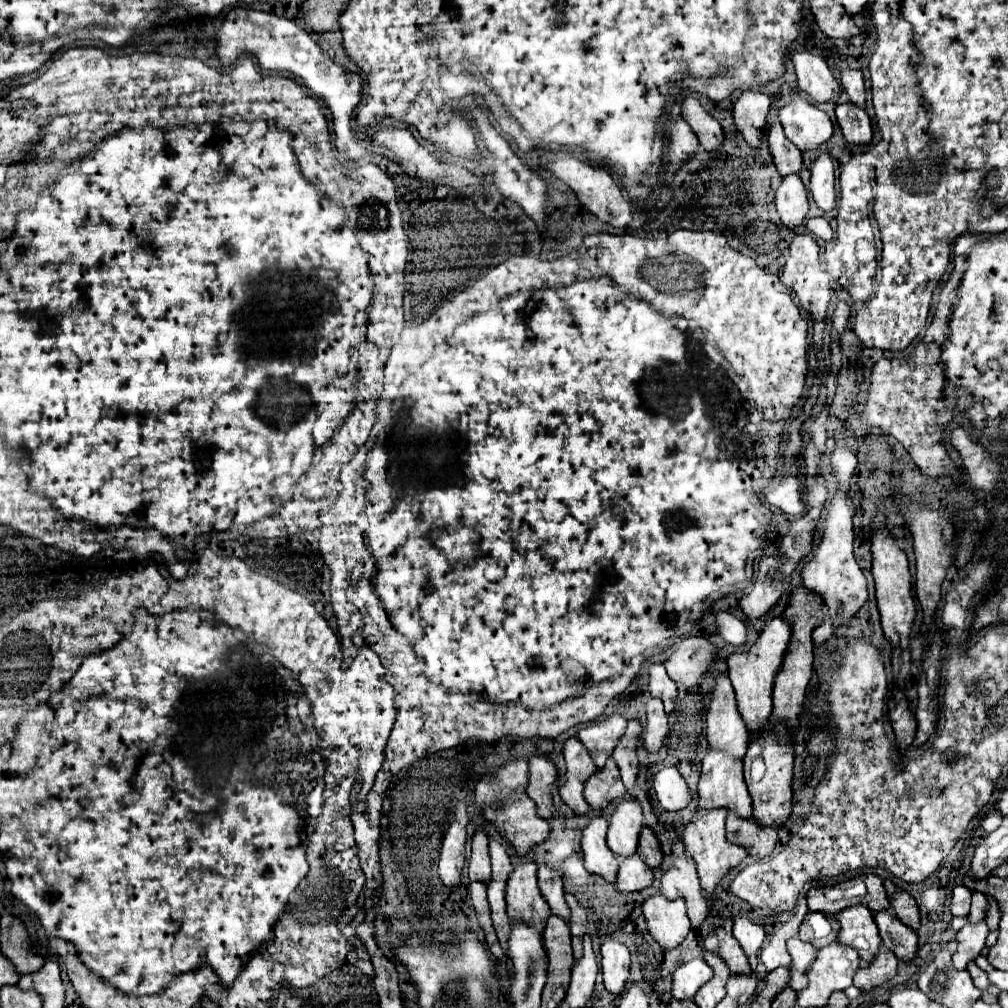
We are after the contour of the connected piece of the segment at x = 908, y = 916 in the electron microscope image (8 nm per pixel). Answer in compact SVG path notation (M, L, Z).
M884 881L884 889L888 893L888 899L890 899L890 905L896 913L896 917L908 925L910 929L918 931L920 927L920 913L918 913L918 905L916 901L902 889L898 889L892 881Z

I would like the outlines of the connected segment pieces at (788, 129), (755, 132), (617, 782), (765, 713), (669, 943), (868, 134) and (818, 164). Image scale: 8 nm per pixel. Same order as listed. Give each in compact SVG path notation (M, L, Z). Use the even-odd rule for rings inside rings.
M794 99L786 107L782 107L780 123L784 127L786 137L800 151L818 149L834 133L830 117L806 99Z
M744 91L734 103L734 123L750 147L760 147L766 129L766 115L770 111L770 97L760 91Z
M612 757L606 761L606 767L596 771L584 785L584 797L594 811L602 811L608 803L622 799L624 793L626 787L622 785L618 765Z
M780 617L772 619L766 623L764 631L760 633L758 641L750 647L748 653L736 653L728 657L728 677L734 685L736 691L736 701L738 701L738 711L746 723L748 733L758 735L760 729L766 729L770 713L772 713L772 681L782 665L784 651L790 641L790 625L782 621Z
M654 895L642 905L644 919L650 935L662 949L676 949L690 931L690 919L686 915L684 899L668 901L664 895Z
M854 103L836 105L836 119L850 145L866 145L872 141L874 129L868 113Z
M822 153L812 163L812 179L810 179L810 191L814 195L816 205L822 211L832 211L836 207L836 189L834 189L834 163L830 155Z

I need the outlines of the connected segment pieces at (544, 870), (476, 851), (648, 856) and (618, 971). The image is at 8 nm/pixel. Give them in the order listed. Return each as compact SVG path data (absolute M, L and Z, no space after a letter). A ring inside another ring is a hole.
M540 865L538 867L538 887L540 887L540 893L544 895L546 903L550 905L552 915L558 915L568 923L570 921L570 909L564 901L562 877L554 869L550 869L546 865Z
M478 831L472 839L472 855L468 861L470 881L490 881L490 855L488 855L488 837L484 831Z
M644 827L642 833L640 833L638 855L640 855L640 859L642 859L648 867L652 867L652 869L656 869L656 867L662 865L662 849L660 849L660 843L658 843L654 831L648 829L648 827Z
M612 939L602 943L602 975L608 993L620 995L626 989L628 971L630 971L630 951L622 943Z

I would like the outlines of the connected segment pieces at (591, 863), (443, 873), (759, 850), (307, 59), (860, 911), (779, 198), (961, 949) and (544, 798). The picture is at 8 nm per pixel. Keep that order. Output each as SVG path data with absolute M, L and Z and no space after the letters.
M600 815L592 817L590 825L582 831L584 865L590 873L600 875L608 883L614 883L618 873L618 859L606 845L606 831L608 831L608 821Z
M460 801L456 817L446 831L442 853L440 853L440 867L438 867L438 875L442 883L450 889L456 889L460 885L460 871L466 863L466 855L464 855L466 853L466 825L468 825L468 809L464 801Z
M732 811L726 819L726 835L728 841L740 845L748 851L750 857L766 857L778 843L778 829L760 827L754 819L740 819Z
M236 7L236 9L230 9L220 31L216 33L216 55L218 55L220 63L224 67L228 67L242 53L254 55L262 69L290 71L290 73L298 75L304 81L304 85L328 105L328 109L332 113L332 121L334 121L336 141L340 141L340 145L346 145L348 131L354 129L354 109L358 105L360 89L362 89L360 75L338 67L318 47L318 43L294 21L290 21L286 17L276 17L274 13L266 13L266 11Z
M854 905L840 911L836 919L840 921L838 941L856 949L860 959L870 963L878 955L882 945L872 911L864 905Z
M788 175L782 179L776 191L776 209L784 227L796 229L804 223L804 217L808 213L808 197L798 175Z
M984 921L980 923L966 923L958 935L956 935L956 941L958 941L958 951L954 955L954 967L956 969L966 969L966 965L970 961L974 961L982 947L984 947L984 941L986 941L986 935L988 935L988 927Z
M530 757L530 783L526 787L528 797L538 807L538 817L552 819L554 805L552 805L552 785L558 781L556 767L546 761L544 757Z

